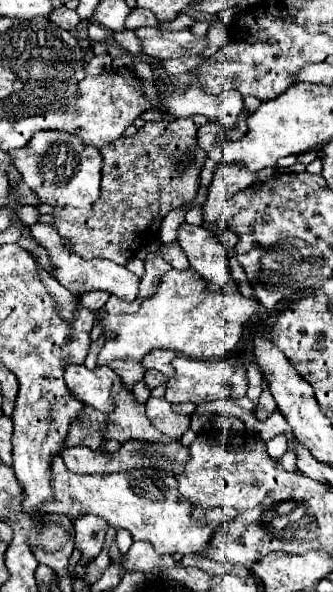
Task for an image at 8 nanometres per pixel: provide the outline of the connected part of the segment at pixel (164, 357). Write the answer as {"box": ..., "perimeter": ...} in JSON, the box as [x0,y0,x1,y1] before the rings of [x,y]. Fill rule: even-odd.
{"box":[143,349,177,377],"perimeter":[[[157,349],[157,351],[151,351],[145,359],[143,359],[143,365],[145,369],[155,369],[163,375],[169,377],[169,373],[173,375],[173,367],[171,367],[171,361],[177,357],[177,353],[173,351],[167,351],[167,349]]]}

